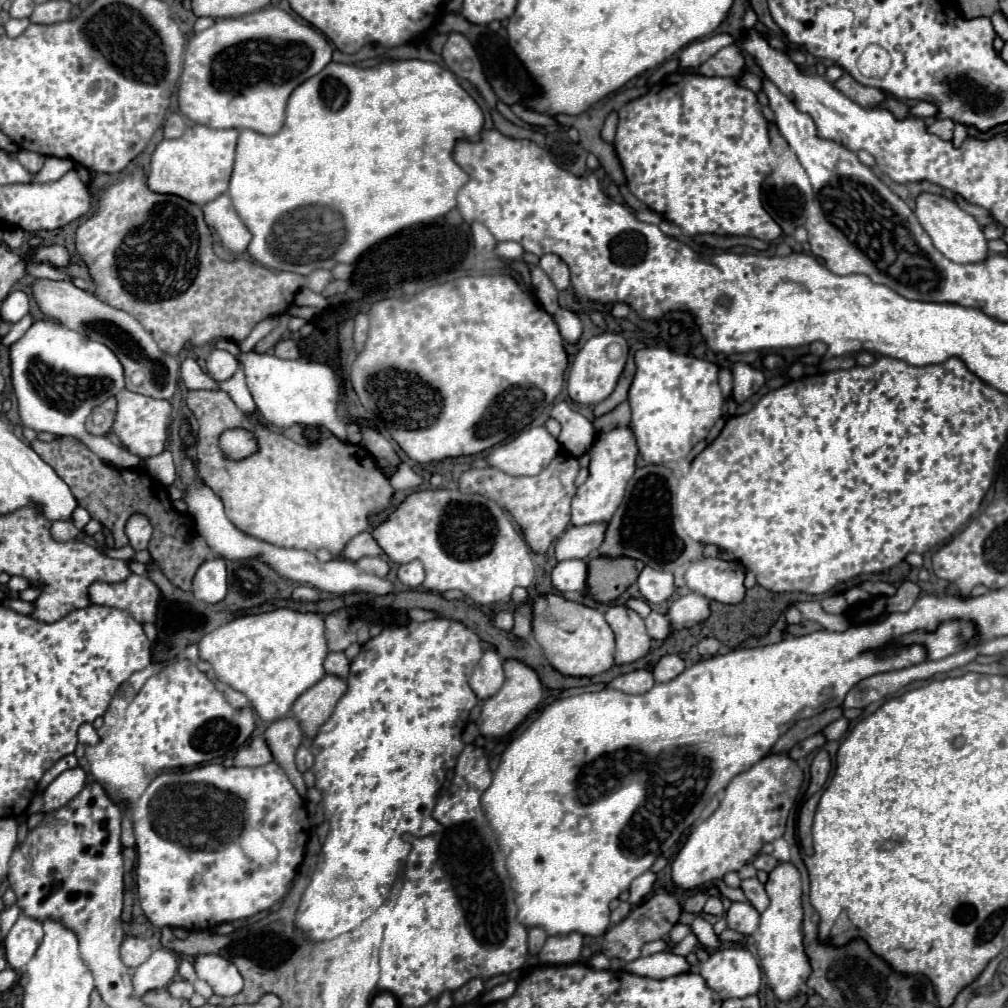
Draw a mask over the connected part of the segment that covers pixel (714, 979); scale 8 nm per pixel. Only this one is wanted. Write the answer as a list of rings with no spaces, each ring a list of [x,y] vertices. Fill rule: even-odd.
[[[718,949],[702,963],[700,975],[722,999],[756,995],[762,983],[756,957],[748,949]]]

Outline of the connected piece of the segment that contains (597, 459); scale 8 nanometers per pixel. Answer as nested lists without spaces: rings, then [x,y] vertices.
[[[616,427],[596,437],[590,449],[588,481],[578,487],[572,499],[572,525],[610,521],[610,515],[614,515],[614,511],[618,509],[618,503],[622,503],[626,483],[636,471],[636,457],[638,457],[638,445],[636,445],[634,431],[630,427]]]

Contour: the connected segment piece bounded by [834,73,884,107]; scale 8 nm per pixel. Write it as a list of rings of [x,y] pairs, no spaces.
[[[848,73],[842,75],[842,77],[834,83],[834,87],[836,87],[840,93],[844,93],[848,99],[852,99],[854,103],[864,105],[864,107],[878,105],[878,103],[884,99],[884,95],[882,95],[880,89],[864,87],[864,85],[860,85],[856,79],[852,79]]]

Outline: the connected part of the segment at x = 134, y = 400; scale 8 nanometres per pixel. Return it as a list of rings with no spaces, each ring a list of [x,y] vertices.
[[[122,389],[118,395],[118,411],[116,411],[116,421],[114,421],[114,433],[122,441],[122,445],[142,457],[154,457],[160,455],[166,447],[166,433],[168,433],[168,417],[170,417],[170,403],[164,399],[150,399],[146,395],[138,395],[132,391]]]

